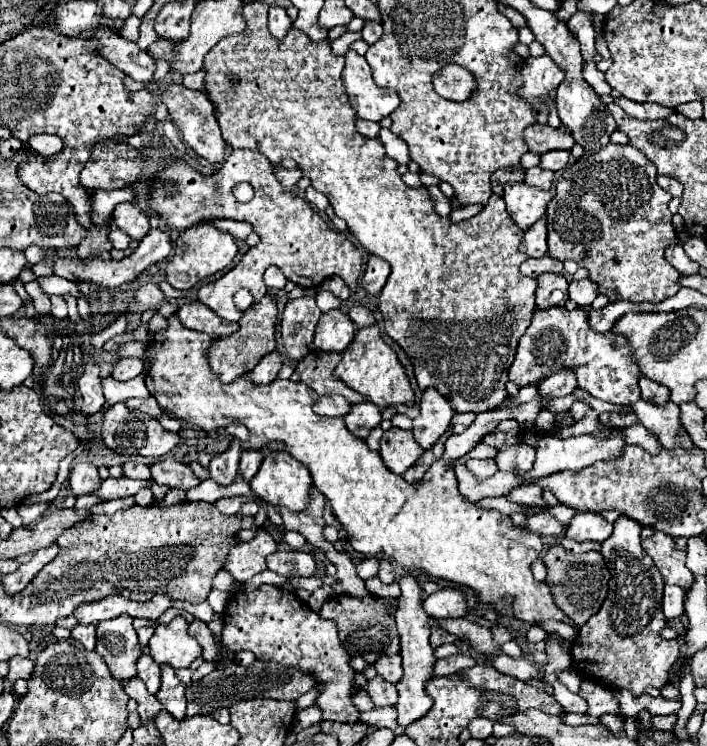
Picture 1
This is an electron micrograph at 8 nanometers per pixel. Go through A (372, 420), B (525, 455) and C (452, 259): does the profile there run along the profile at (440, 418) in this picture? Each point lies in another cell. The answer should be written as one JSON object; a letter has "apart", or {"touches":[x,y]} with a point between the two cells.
{"A":"apart","B":"apart","C":{"touches":[442,394]}}

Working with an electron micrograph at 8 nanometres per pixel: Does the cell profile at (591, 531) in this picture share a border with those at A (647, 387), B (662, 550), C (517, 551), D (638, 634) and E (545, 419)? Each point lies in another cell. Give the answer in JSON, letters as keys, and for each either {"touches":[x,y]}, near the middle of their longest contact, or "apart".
{"A":"apart","B":"apart","C":"apart","D":{"touches":[610,534]},"E":"apart"}

